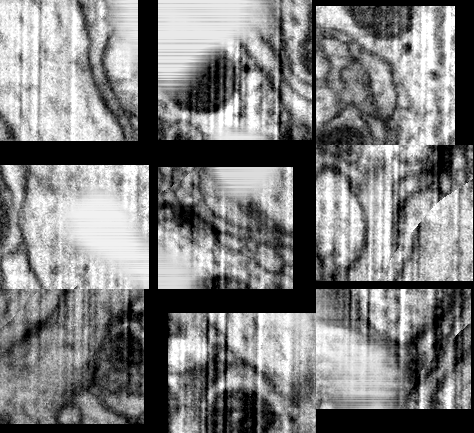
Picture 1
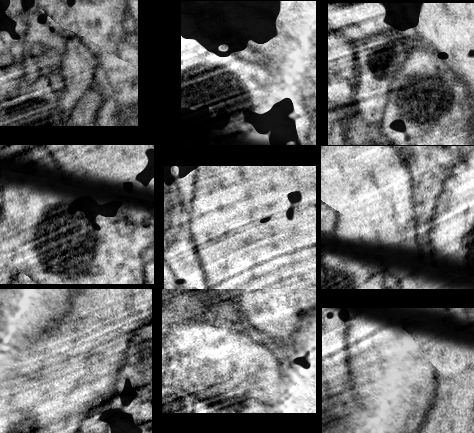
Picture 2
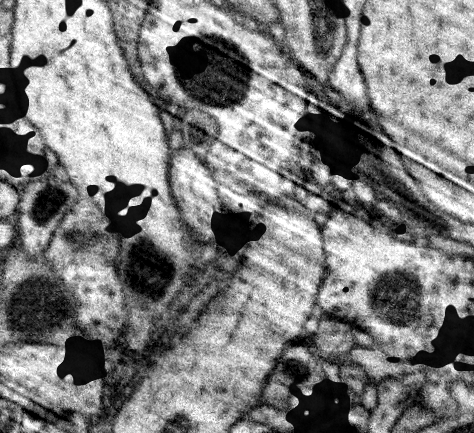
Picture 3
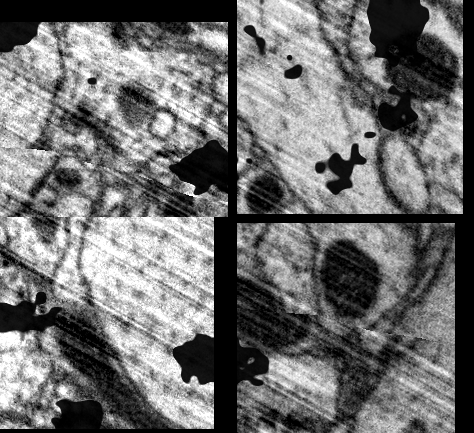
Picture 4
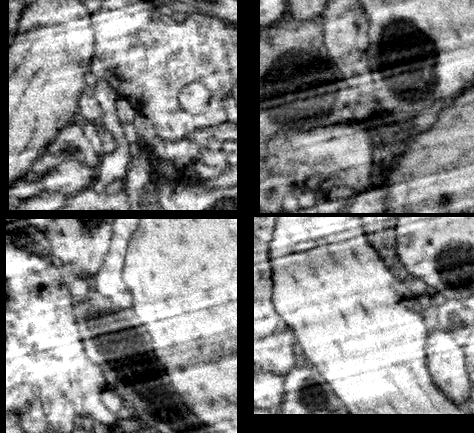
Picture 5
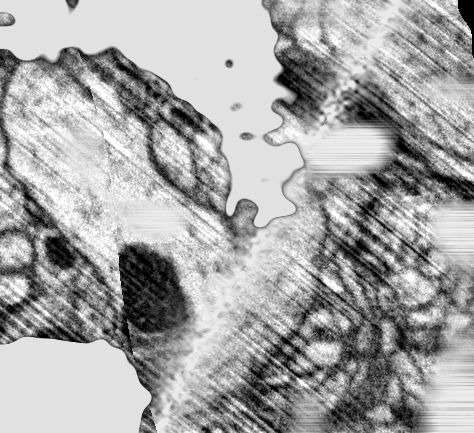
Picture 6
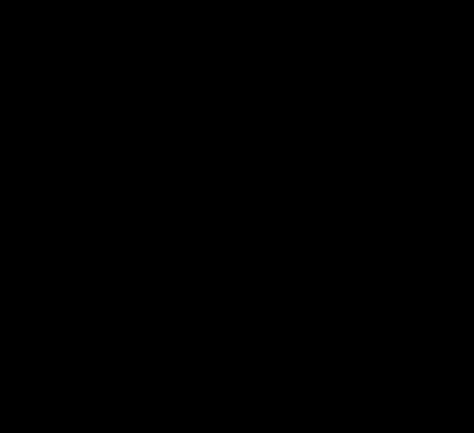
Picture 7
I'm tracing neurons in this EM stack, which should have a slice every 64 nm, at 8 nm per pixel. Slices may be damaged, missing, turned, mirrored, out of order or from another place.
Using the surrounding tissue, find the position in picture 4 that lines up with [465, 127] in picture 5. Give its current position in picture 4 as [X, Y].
[439, 356]

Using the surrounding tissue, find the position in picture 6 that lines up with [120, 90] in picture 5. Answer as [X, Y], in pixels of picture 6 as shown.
[361, 264]

